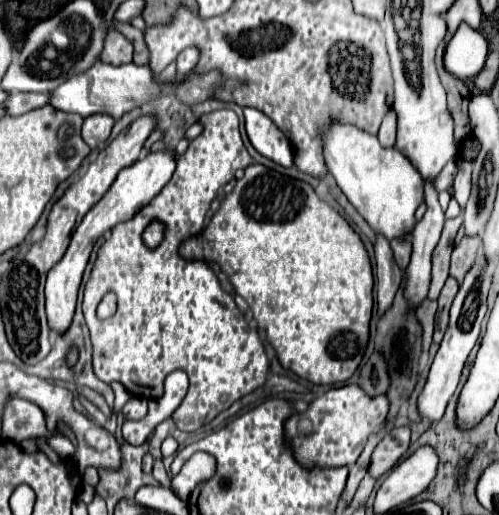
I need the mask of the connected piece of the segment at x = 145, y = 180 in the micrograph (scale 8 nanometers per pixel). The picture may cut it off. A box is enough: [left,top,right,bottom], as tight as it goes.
[45,149,177,335]

